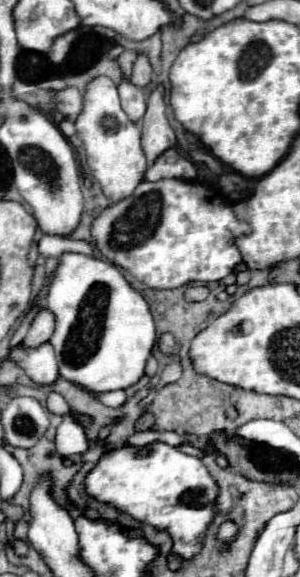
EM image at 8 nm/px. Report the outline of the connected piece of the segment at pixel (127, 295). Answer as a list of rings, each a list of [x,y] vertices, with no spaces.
[[[62,254],[56,268],[56,278],[48,292],[46,308],[56,314],[56,332],[50,338],[50,344],[56,350],[60,376],[70,380],[72,384],[86,386],[92,392],[124,390],[144,376],[146,360],[152,352],[152,346],[156,344],[154,318],[142,294],[126,282],[126,278],[114,264],[86,254]]]

